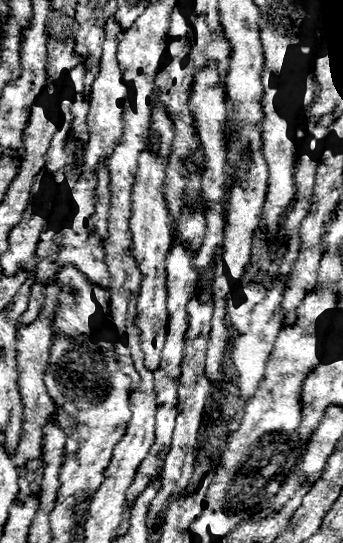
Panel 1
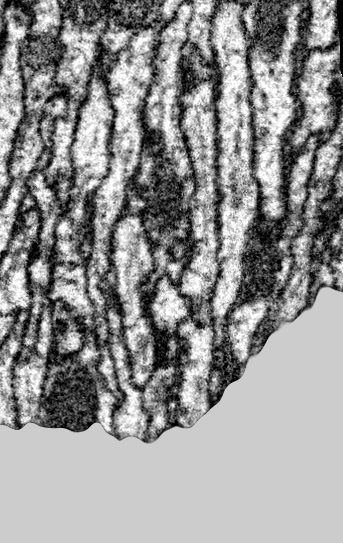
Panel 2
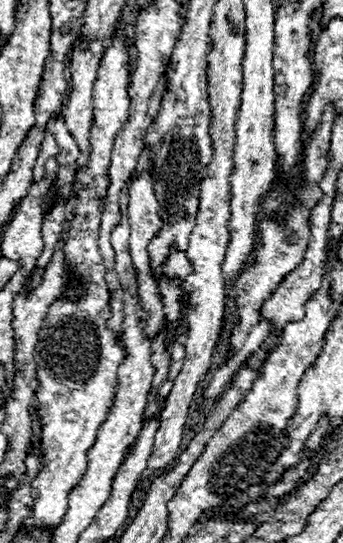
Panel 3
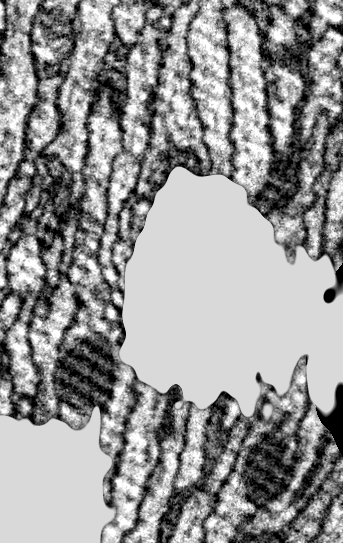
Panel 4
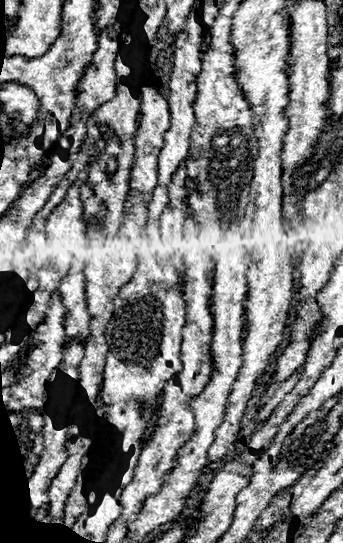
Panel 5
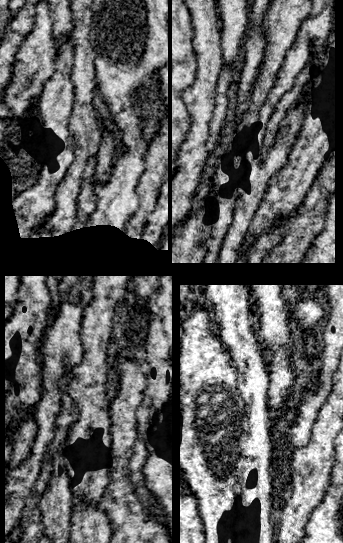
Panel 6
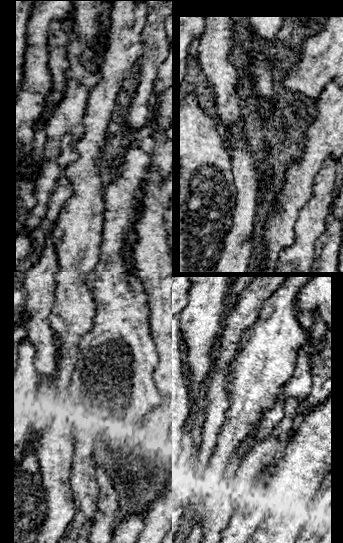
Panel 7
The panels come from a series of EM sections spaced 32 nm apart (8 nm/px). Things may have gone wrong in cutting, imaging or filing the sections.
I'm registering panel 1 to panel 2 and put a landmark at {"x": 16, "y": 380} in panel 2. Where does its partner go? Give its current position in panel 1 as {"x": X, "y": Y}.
{"x": 20, "y": 338}

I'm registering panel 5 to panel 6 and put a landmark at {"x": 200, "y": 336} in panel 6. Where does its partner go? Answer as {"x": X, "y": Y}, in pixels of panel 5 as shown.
{"x": 216, "y": 78}

